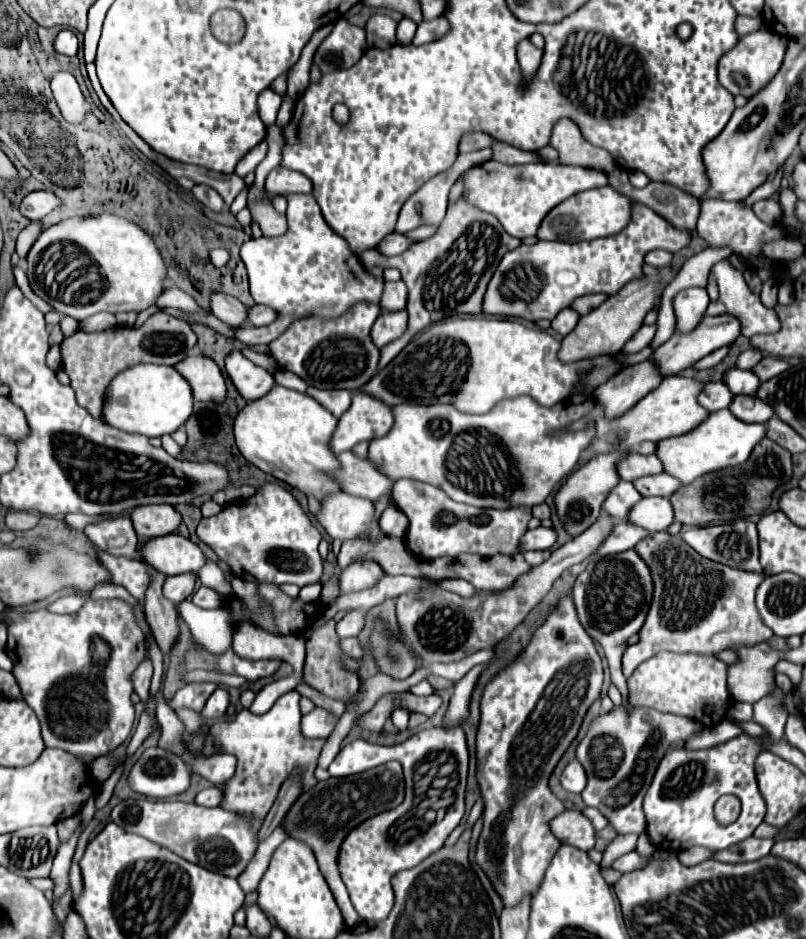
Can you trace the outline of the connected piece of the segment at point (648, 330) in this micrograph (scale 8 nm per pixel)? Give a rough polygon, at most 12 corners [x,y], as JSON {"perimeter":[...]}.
{"perimeter":[[653,326],[639,328],[639,332],[625,344],[625,352],[639,352],[649,346],[655,330]]}

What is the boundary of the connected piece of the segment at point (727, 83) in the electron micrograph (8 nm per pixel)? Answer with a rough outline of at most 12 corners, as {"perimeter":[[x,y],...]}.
{"perimeter":[[767,26],[719,60],[721,86],[755,96],[779,72],[787,38]]}

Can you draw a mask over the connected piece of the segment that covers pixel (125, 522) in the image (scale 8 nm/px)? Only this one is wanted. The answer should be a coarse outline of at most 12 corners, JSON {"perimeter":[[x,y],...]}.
{"perimeter":[[125,516],[93,522],[85,534],[113,556],[133,558],[137,536]]}

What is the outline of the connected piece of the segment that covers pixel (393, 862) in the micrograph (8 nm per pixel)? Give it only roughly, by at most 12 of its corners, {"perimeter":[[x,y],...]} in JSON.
{"perimeter":[[461,726],[397,746],[355,740],[343,778],[397,760],[405,804],[341,842],[363,920],[393,908],[391,878],[437,852],[465,814]]}

